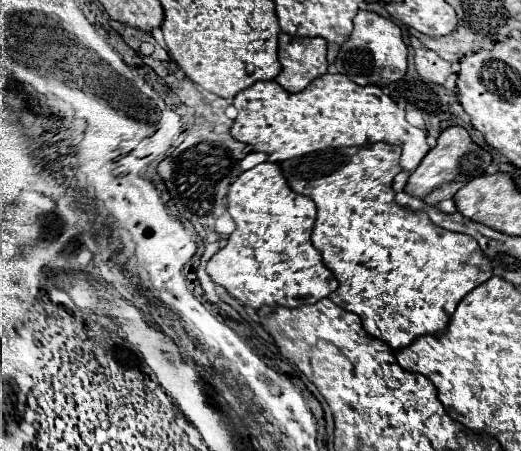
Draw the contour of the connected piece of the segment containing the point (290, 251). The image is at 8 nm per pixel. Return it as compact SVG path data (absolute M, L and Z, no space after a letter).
M263 162L243 172L227 192L227 210L235 220L235 232L227 244L209 260L207 274L245 306L279 304L297 308L315 304L337 290L339 282L323 264L319 250L311 244L315 204L311 198L295 194L283 178L281 166Z

